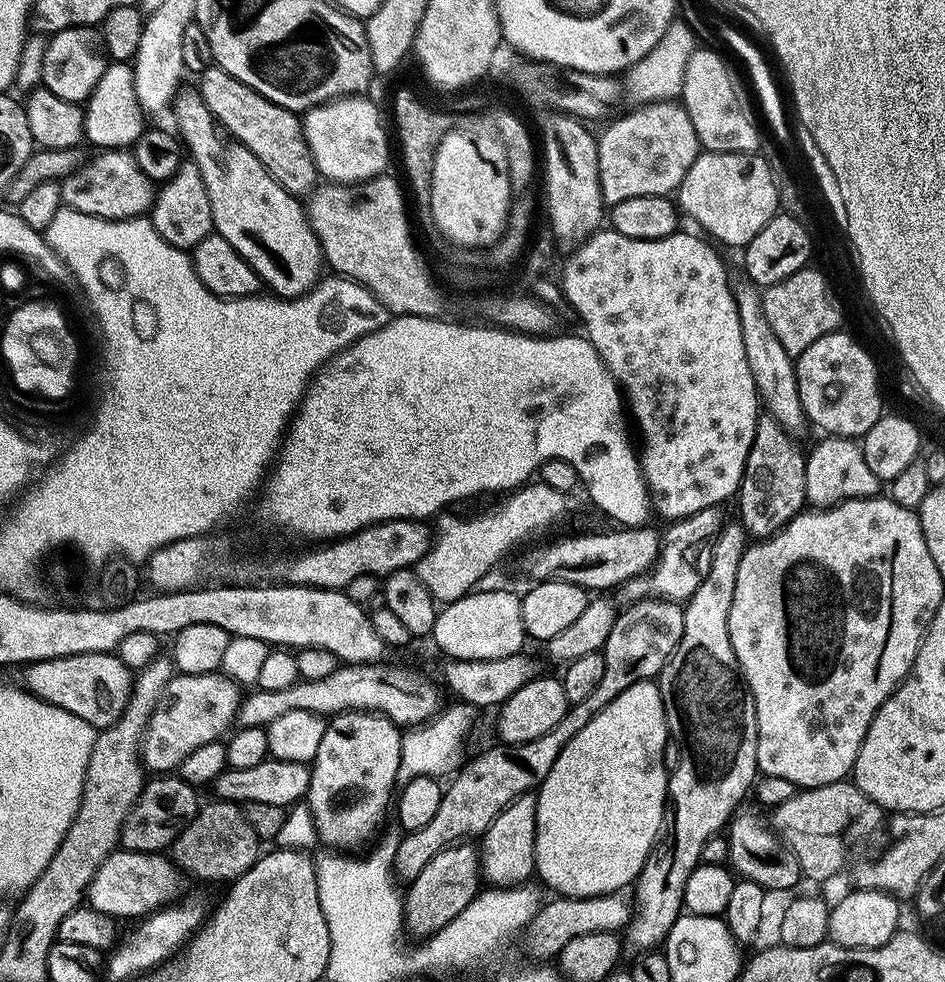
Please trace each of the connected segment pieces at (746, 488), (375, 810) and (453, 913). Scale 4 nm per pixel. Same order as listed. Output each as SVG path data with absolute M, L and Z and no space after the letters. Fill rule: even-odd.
M761 415L754 430L754 442L746 458L738 501L738 523L753 541L766 540L781 532L806 508L806 452L796 445L797 437L787 432L773 416Z
M338 712L327 721L322 742L318 742L318 754L310 764L310 786L306 797L306 807L321 845L332 850L360 850L356 848L371 845L377 839L376 831L383 826L384 815L387 812L389 815L398 784L401 735L401 729L383 712Z
M461 842L442 849L422 868L418 878L409 883L408 892L405 891L404 924L407 933L416 935L416 938L437 933L473 901L481 884L479 849L473 843Z

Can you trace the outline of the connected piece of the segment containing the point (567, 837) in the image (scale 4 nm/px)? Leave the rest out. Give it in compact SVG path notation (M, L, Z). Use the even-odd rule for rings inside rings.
M643 680L618 694L614 702L610 702L558 754L558 762L546 774L546 778L541 782L536 797L536 870L535 875L541 876L550 887L553 893L561 896L608 896L611 892L620 892L624 887L631 885L636 877L640 875L642 866L646 858L652 853L652 845L656 843L660 829L664 827L664 805L668 802L668 778L669 769L664 766L664 747L670 739L668 723L664 717L664 703L660 693L659 683Z

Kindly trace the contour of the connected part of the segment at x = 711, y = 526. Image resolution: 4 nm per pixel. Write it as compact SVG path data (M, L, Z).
M717 506L707 508L693 516L687 516L685 520L677 520L667 525L668 529L663 529L662 539L660 542L660 557L656 563L652 565L647 574L635 576L632 580L626 581L622 585L622 593L624 592L625 601L635 602L645 598L667 598L677 602L687 601L688 597L694 594L694 590L702 582L702 578L706 578L706 574L710 570L710 558L712 557L712 541L715 540L720 529L726 523L723 507Z

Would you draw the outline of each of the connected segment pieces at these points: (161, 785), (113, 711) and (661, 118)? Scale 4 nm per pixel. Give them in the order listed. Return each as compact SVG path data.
M160 774L149 779L136 799L135 806L128 812L120 831L119 847L125 852L163 853L171 849L178 834L189 824L202 807L196 797L197 789L176 774Z
M111 652L76 653L73 656L54 657L52 660L27 663L19 671L19 687L25 688L39 700L50 702L54 706L82 718L82 722L90 722L90 726L97 730L110 726L120 717L122 710L126 710L126 702L130 698L134 679L133 669L126 667L119 656Z
M675 99L641 103L633 112L618 117L604 133L599 133L597 139L598 178L605 205L626 202L626 198L668 196L675 193L701 151L700 135L694 130L694 122L690 122L690 114L683 103Z

